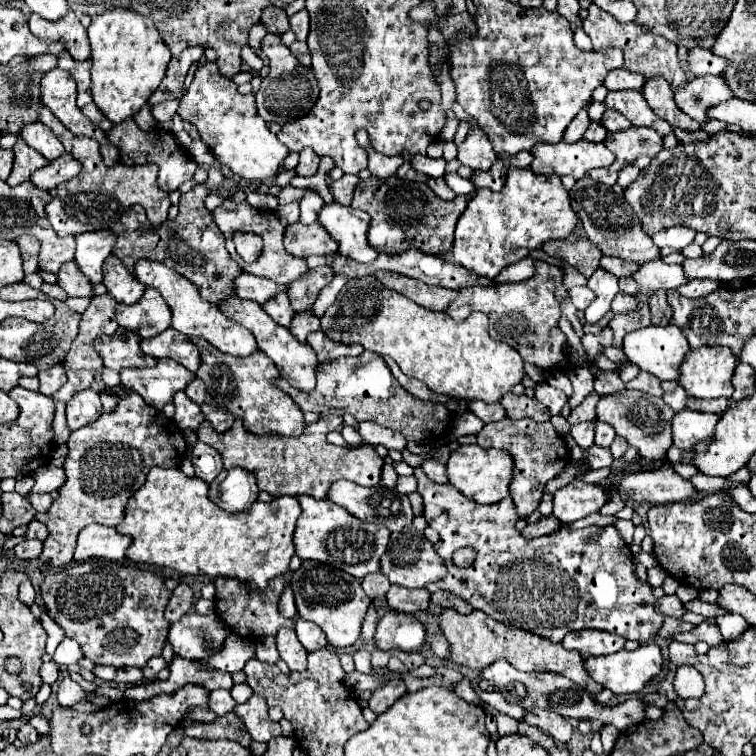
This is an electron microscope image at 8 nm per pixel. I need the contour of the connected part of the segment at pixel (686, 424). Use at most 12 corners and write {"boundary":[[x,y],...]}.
{"boundary":[[682,410],[672,418],[674,446],[694,452],[714,438],[720,416]]}

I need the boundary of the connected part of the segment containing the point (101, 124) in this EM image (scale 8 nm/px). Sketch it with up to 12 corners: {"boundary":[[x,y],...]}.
{"boundary":[[84,106],[82,112],[104,132],[112,122],[94,106]]}

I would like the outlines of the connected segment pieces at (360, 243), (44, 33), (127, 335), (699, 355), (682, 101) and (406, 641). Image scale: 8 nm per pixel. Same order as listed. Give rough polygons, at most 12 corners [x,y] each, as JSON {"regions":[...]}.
{"regions":[[[326,204],[318,222],[340,242],[338,254],[374,262],[368,244],[370,216]],[[74,12],[62,22],[32,14],[30,30],[60,42],[78,62],[90,58],[86,28]],[[118,328],[94,348],[104,368],[154,368],[142,352],[140,336]],[[690,350],[678,384],[690,398],[734,392],[730,350]],[[722,76],[694,78],[674,92],[678,108],[700,124],[734,94]],[[390,610],[374,642],[418,652],[426,630],[412,614]]]}

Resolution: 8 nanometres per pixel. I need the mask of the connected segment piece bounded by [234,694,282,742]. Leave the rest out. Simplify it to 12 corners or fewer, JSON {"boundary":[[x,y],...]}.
{"boundary":[[258,694],[234,708],[252,740],[270,742],[282,734],[268,718],[266,700]]}

